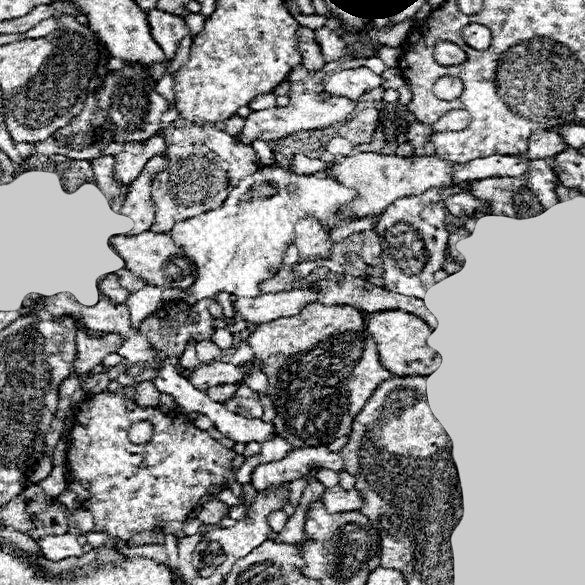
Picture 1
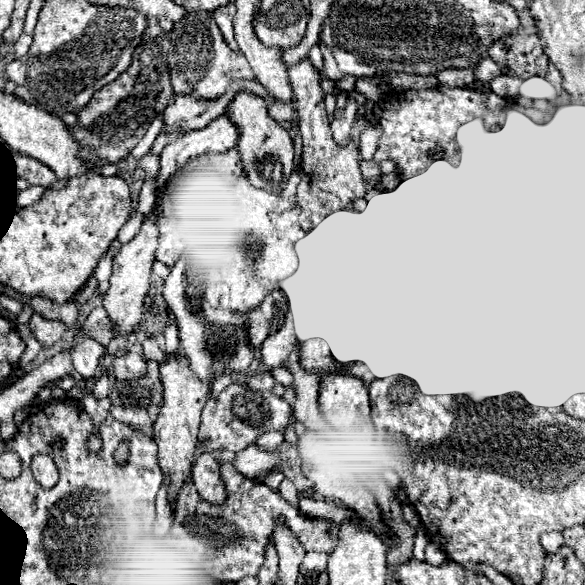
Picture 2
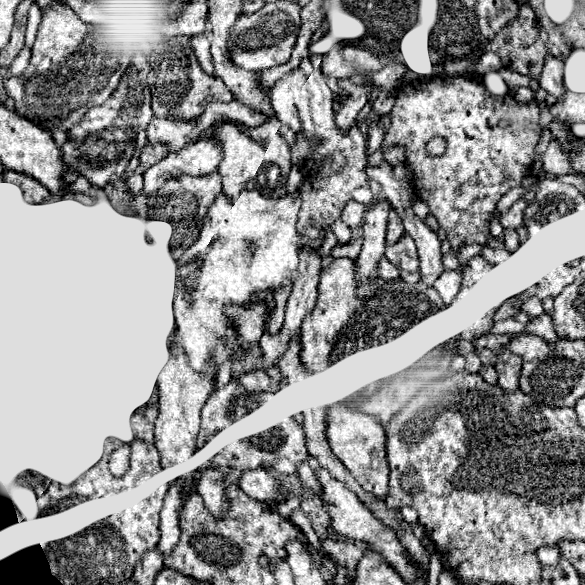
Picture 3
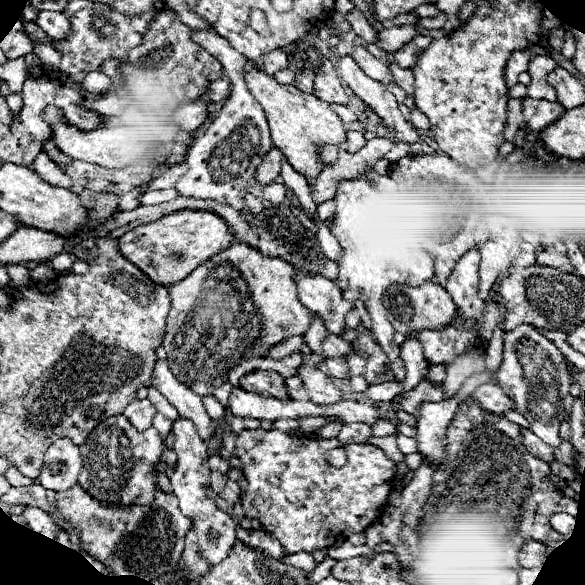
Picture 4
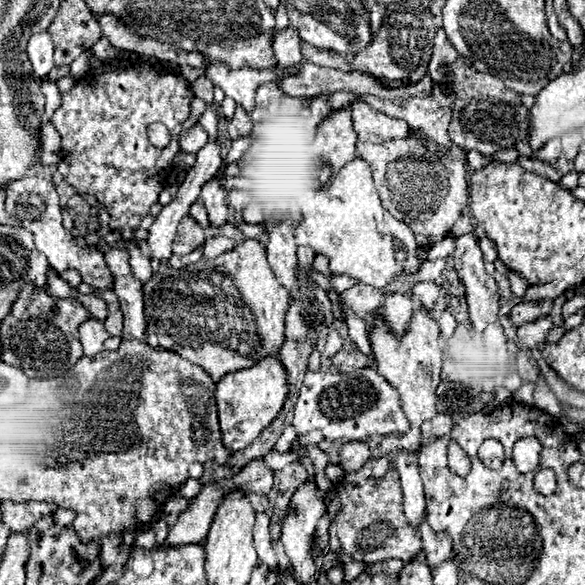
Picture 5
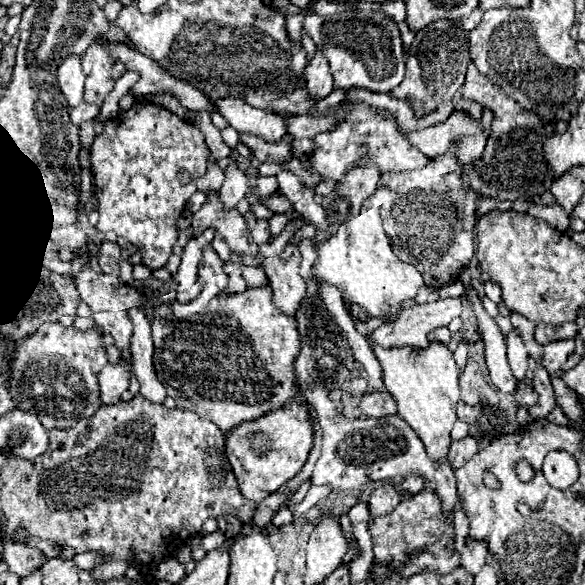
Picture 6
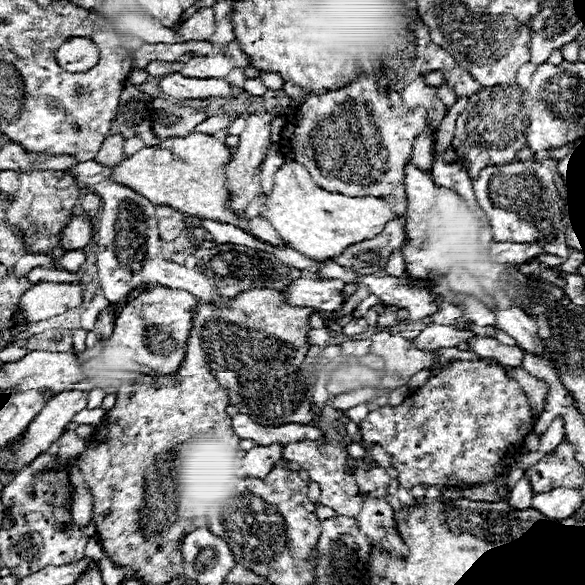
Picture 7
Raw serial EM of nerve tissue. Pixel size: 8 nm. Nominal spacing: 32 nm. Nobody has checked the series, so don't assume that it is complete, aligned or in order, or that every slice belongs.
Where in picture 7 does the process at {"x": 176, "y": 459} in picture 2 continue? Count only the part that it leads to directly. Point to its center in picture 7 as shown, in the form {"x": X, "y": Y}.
{"x": 186, "y": 173}

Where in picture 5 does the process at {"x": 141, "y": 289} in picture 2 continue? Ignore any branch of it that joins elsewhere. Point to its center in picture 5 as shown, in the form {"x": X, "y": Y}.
{"x": 482, "y": 300}

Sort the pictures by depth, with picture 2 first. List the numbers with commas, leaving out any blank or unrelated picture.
2, 3, 1, 5, 4, 6, 7

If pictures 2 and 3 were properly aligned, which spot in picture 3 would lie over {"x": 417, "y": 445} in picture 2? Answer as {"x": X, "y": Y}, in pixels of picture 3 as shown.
{"x": 431, "y": 479}

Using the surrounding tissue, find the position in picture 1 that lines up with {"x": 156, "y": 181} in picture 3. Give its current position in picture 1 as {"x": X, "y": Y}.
{"x": 161, "y": 166}

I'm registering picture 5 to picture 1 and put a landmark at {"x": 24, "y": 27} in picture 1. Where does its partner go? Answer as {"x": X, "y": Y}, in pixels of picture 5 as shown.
{"x": 559, "y": 11}

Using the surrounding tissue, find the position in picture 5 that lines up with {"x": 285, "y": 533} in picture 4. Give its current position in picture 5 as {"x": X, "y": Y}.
{"x": 69, "y": 131}

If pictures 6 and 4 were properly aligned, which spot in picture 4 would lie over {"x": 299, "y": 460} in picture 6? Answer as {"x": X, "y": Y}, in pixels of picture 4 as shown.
{"x": 187, "y": 213}

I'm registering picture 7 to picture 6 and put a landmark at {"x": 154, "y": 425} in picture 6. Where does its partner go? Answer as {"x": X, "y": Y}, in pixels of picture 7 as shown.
{"x": 213, "y": 428}

